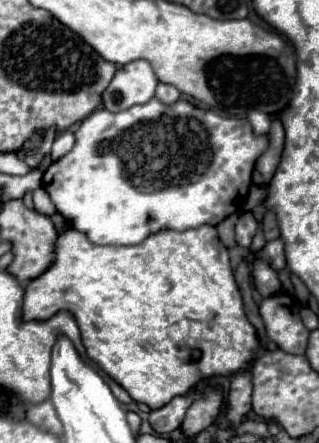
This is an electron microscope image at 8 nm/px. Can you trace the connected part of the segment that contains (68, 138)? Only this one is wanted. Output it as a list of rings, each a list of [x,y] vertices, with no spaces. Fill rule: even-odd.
[[[72,131],[60,133],[52,145],[52,159],[56,161],[56,159],[64,157],[72,147],[74,147],[74,133]]]

